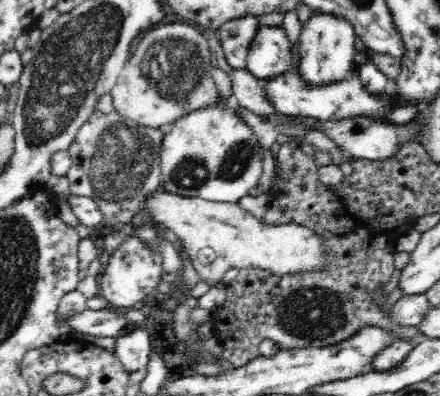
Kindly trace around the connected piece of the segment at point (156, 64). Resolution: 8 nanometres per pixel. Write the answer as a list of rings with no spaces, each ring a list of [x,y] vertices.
[[[159,24],[145,31],[138,38],[125,68],[117,78],[117,85],[112,88],[112,103],[115,111],[123,118],[136,121],[139,125],[155,129],[167,129],[173,122],[190,111],[215,105],[219,94],[212,79],[210,63],[210,43],[207,38],[191,24]]]

